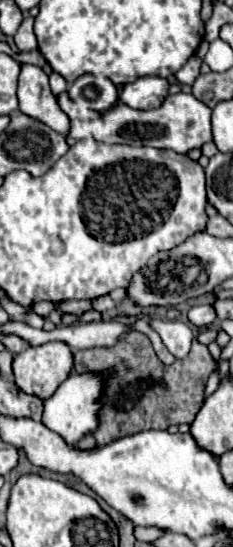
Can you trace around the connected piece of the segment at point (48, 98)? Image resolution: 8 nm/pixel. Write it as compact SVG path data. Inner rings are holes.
M22 64L18 82L18 100L22 114L40 120L58 134L66 134L70 120L66 114L62 114L62 108L58 106L56 96L50 90L48 76L44 74L42 68L34 64Z

